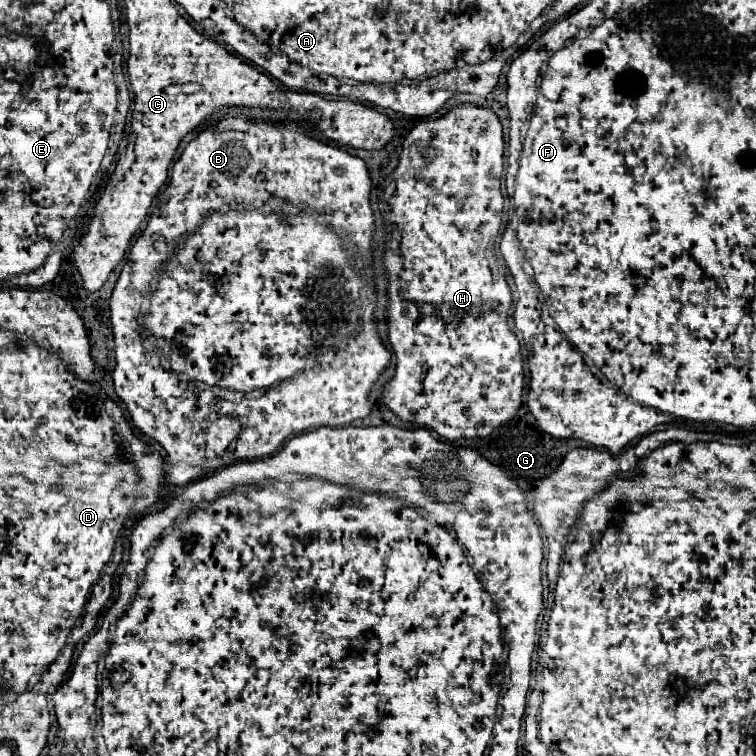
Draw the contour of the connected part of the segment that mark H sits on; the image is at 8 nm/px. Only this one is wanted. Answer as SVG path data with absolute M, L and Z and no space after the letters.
M460 105L446 113L446 117L440 117L436 121L420 121L404 139L400 165L394 170L397 178L394 178L395 190L389 203L391 212L388 215L388 223L396 222L401 234L400 257L391 255L388 247L384 251L384 265L390 273L390 309L388 309L388 339L392 343L392 349L396 353L396 373L394 379L384 387L384 403L390 411L394 411L402 421L410 421L418 427L430 429L438 433L444 439L458 439L458 437L488 437L496 427L510 421L520 405L522 405L522 389L524 389L524 365L522 365L522 353L518 337L508 327L508 309L512 305L512 293L506 283L504 275L504 263L496 257L496 239L500 231L502 221L502 191L500 191L500 177L504 169L504 137L502 137L502 125L494 111L474 105Z

